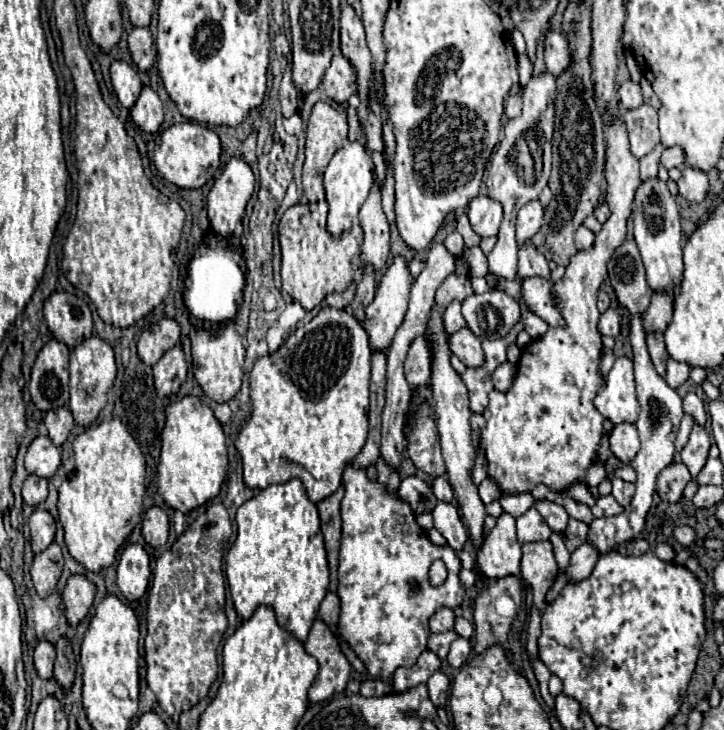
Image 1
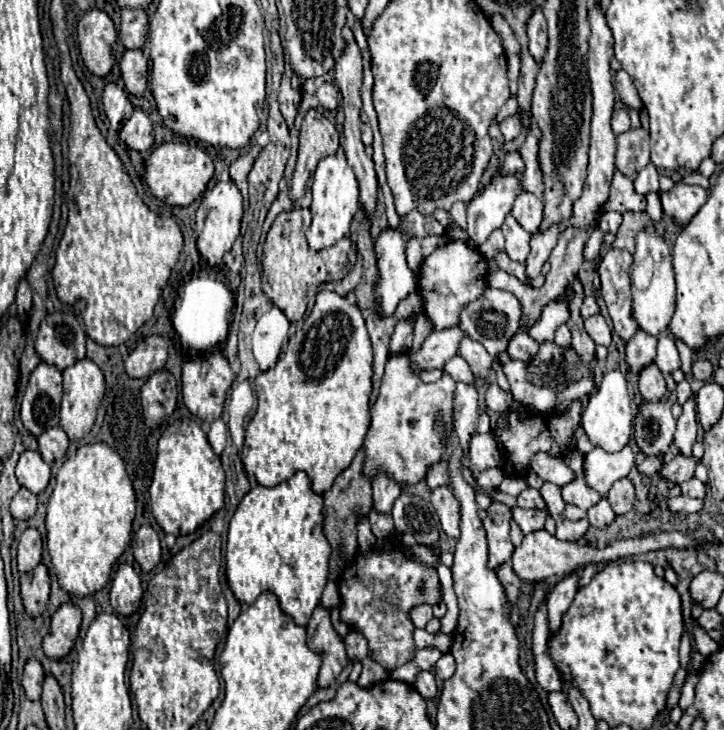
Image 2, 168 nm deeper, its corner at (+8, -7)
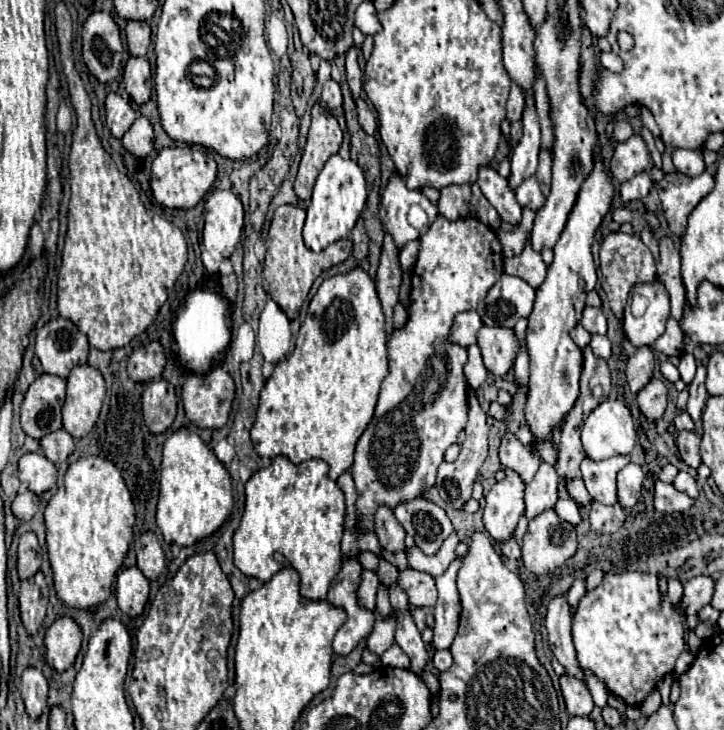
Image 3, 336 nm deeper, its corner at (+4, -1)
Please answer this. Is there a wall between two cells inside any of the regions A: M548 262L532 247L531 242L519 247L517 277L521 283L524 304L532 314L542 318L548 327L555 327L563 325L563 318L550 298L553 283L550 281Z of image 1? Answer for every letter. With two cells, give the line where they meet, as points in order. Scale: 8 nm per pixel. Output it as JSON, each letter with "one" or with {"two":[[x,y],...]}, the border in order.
{"A":{"two":[[520,280],[532,275],[549,280]]}}

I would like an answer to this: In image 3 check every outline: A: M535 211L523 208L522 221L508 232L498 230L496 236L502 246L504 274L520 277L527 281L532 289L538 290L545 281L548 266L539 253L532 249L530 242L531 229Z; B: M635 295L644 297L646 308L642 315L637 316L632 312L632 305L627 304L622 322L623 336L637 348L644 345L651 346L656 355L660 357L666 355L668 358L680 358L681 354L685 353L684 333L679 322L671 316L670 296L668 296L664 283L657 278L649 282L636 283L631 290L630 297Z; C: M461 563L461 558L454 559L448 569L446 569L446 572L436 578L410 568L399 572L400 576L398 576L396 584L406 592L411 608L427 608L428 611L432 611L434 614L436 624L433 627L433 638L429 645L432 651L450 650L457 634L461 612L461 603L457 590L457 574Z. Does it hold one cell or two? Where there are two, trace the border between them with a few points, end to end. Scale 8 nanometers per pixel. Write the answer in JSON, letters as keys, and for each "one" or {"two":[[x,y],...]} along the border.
{"A":{"two":[[529,240],[518,256],[505,258]]},"B":{"two":[[670,315],[664,325],[663,332],[651,346]]},"C":{"two":[[435,578],[434,586],[437,596],[432,610]]}}

